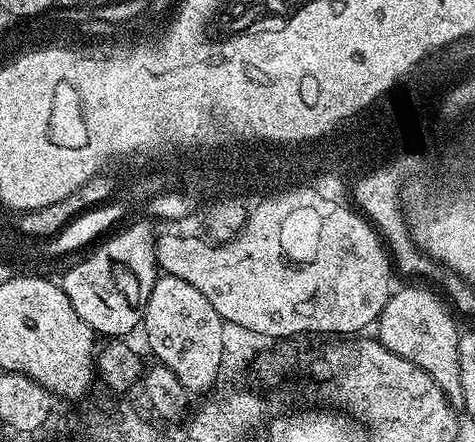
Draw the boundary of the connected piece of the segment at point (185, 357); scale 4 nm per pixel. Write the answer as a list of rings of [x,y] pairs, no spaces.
[[[164,274],[157,277],[155,286],[145,304],[142,333],[144,332],[148,337],[148,346],[152,349],[153,356],[156,357],[153,359],[159,365],[170,368],[170,372],[174,372],[174,376],[178,376],[178,380],[182,380],[189,395],[202,394],[201,396],[204,396],[211,391],[215,384],[215,376],[218,374],[219,365],[222,364],[222,328],[224,324],[223,319],[200,290],[196,290],[184,279]]]

